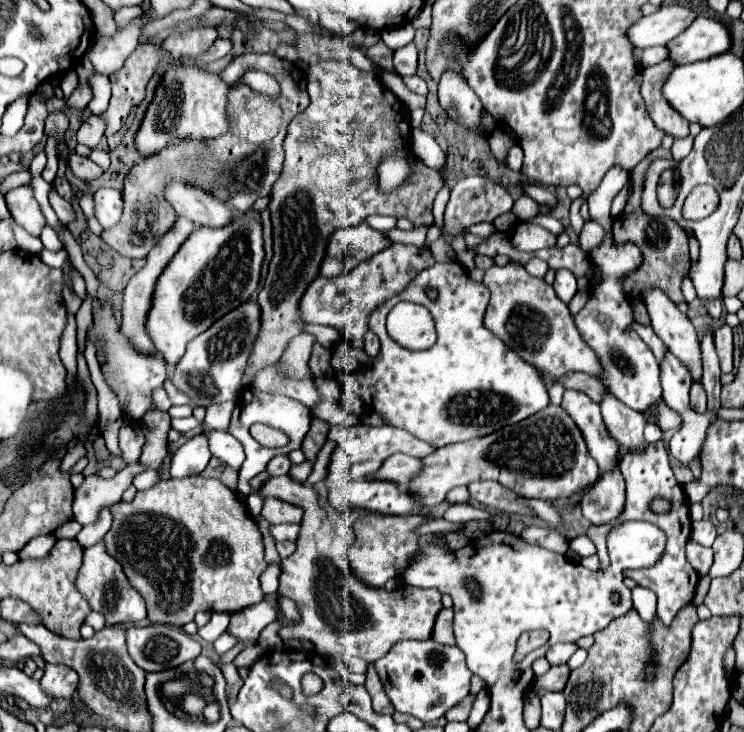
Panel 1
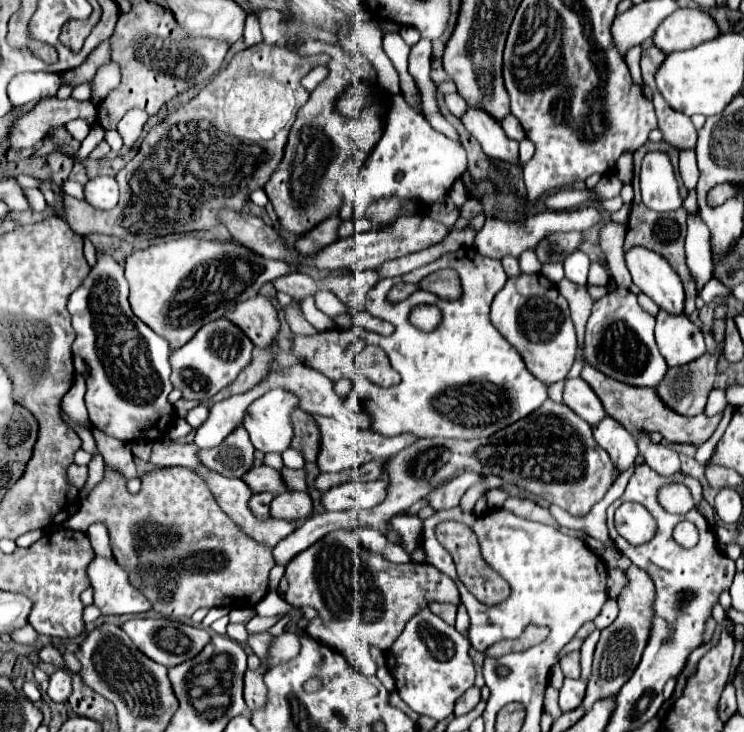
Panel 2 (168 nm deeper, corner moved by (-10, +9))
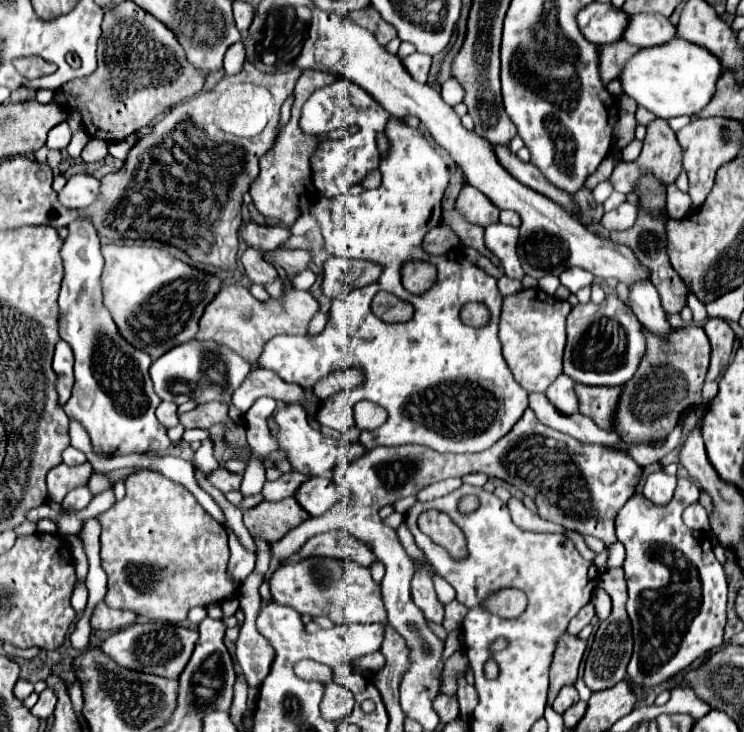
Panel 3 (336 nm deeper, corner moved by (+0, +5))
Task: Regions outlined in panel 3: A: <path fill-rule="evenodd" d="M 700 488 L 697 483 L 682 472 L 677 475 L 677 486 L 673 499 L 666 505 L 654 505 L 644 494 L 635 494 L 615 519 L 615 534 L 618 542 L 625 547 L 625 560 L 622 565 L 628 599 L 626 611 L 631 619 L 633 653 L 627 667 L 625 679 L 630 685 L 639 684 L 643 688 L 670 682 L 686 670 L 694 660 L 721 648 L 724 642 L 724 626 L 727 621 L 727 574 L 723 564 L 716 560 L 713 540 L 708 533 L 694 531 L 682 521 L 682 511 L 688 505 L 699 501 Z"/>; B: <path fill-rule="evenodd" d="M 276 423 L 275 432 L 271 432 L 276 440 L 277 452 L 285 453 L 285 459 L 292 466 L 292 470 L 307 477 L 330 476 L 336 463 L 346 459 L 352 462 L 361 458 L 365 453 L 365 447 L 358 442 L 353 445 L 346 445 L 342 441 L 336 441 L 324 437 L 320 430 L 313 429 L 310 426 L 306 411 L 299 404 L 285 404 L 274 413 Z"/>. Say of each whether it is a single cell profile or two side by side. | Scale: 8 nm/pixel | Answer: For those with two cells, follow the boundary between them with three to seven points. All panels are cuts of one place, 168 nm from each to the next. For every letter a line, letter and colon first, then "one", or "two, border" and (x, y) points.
A: one
B: one

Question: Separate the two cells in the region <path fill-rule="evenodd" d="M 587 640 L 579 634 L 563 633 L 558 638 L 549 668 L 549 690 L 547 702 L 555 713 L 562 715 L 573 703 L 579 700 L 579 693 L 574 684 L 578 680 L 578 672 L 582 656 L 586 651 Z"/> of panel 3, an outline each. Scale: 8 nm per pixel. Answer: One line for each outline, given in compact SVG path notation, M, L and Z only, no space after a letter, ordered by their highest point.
M566 630L559 636L549 668L548 703L555 700L562 687L576 683L586 647L587 640L579 634L571 634Z
M566 685L560 689L557 697L551 703L551 707L555 713L562 715L568 708L572 707L573 703L579 700L579 693L574 685Z

